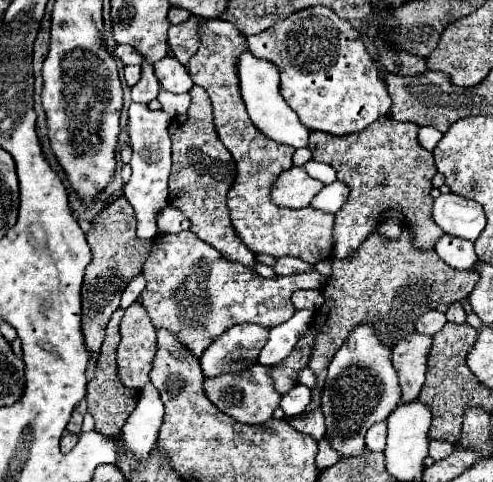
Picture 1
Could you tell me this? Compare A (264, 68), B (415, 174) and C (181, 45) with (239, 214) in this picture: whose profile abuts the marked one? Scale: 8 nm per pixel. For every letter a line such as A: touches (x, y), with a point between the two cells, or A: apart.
A: touches (247, 111)
B: touches (332, 236)
C: touches (198, 42)

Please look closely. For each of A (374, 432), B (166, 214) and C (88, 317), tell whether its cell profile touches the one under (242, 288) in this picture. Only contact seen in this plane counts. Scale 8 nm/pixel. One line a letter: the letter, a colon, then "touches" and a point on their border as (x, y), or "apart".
A: apart
B: touches (174, 232)
C: touches (147, 255)

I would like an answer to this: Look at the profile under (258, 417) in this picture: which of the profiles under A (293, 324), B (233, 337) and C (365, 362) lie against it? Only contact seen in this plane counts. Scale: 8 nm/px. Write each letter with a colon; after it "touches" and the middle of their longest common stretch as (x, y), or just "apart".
A: touches (264, 364)
B: touches (231, 373)
C: apart

